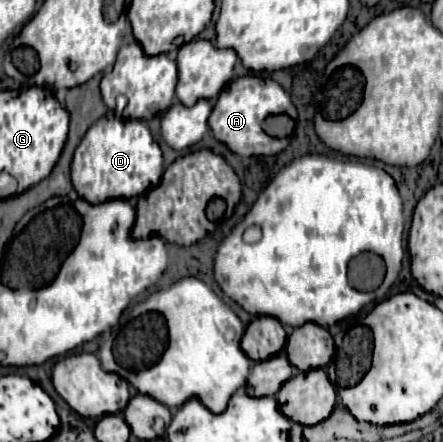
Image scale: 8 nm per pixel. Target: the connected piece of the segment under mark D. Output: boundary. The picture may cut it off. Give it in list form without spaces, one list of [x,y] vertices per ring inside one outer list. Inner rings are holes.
[[[106,115],[82,137],[72,159],[72,185],[82,199],[96,205],[108,199],[132,199],[158,185],[162,151],[142,121]]]

